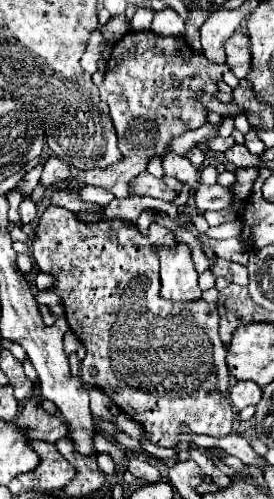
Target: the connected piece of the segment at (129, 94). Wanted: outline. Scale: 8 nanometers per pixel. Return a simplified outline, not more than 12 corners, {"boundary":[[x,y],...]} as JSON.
{"boundary":[[126,33],[100,99],[122,161],[80,171],[126,197],[174,137],[206,123],[226,63],[182,37]]}

